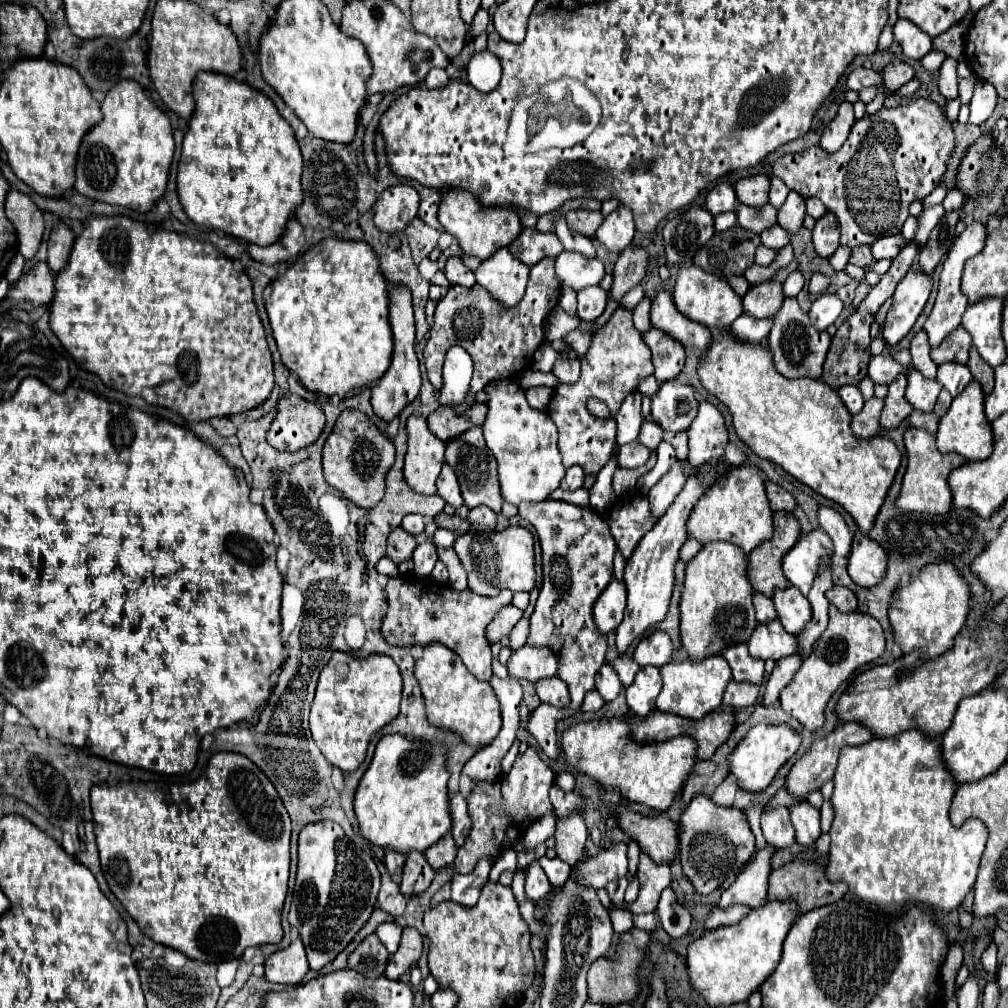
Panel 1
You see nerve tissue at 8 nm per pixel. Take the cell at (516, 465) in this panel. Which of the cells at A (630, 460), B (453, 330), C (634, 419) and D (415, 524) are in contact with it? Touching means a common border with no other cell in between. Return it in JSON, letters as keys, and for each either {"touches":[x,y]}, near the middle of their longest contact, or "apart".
{"A":"apart","B":{"touches":[499,380]},"C":"apart","D":"apart"}

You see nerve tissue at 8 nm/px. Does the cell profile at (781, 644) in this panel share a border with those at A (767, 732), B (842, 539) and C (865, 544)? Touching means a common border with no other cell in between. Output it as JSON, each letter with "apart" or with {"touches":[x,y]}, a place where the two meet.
{"A":"apart","B":"apart","C":"apart"}

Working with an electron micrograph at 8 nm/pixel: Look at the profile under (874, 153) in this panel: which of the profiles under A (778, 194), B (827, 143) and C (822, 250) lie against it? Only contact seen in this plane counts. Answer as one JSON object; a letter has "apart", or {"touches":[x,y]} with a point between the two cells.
{"A":{"touches":[781,180]},"B":{"touches":[841,144]},"C":{"touches":[838,225]}}

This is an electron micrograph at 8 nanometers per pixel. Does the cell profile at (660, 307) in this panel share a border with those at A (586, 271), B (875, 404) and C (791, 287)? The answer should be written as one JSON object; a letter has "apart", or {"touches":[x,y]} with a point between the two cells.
{"A":"apart","B":{"touches":[858,435]},"C":"apart"}

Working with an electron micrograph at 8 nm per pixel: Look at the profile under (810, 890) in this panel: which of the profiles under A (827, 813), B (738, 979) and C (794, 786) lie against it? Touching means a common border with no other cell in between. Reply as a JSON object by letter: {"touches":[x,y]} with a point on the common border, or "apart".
{"A":"apart","B":{"touches":[787,898]},"C":"apart"}

